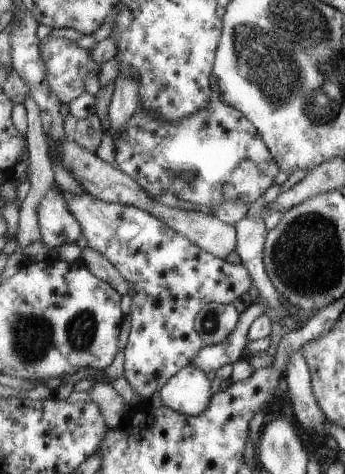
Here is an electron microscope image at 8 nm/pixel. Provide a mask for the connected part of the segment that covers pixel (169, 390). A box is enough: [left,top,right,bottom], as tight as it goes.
[159,364,213,416]

